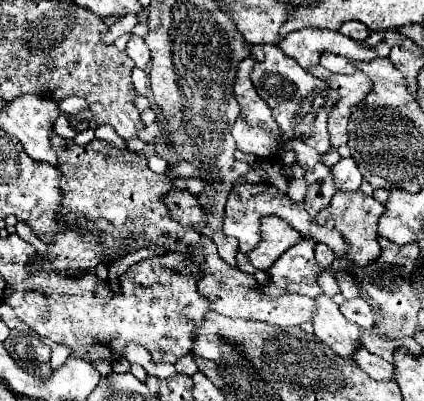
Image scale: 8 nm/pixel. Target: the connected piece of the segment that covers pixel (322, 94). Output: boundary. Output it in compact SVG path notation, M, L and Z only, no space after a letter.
M265 45L265 61L257 63L251 71L251 81L261 95L261 99L269 105L275 123L283 131L283 153L293 151L289 149L291 141L305 141L305 145L313 147L321 155L331 149L329 133L327 133L327 119L333 111L339 93L329 87L327 81L309 75L295 59L281 53L277 45Z

